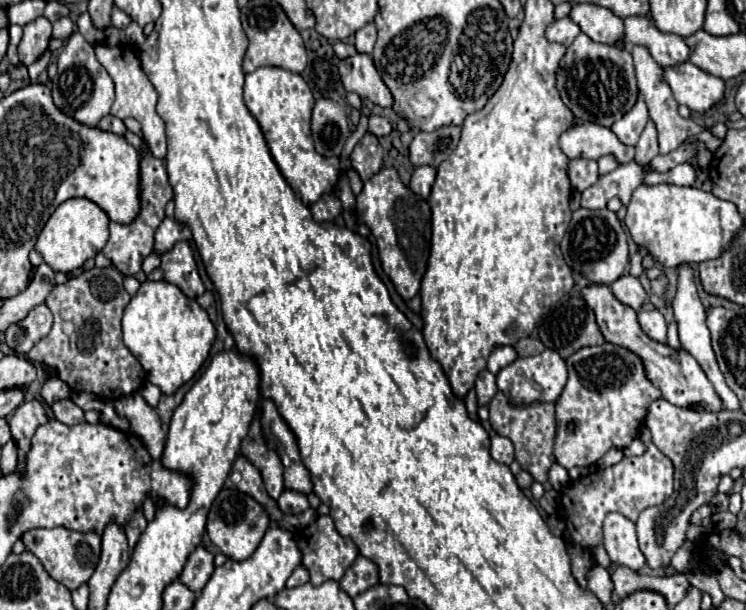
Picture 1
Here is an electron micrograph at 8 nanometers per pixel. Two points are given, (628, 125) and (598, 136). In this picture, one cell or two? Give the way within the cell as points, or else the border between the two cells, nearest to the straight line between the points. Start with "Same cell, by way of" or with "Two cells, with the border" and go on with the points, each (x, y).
Two cells, with the border (610, 128), (614, 132), (614, 135), (616, 135), (616, 137), (618, 137), (618, 139), (622, 143), (624, 143), (624, 145), (635, 146)

